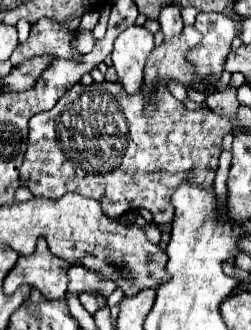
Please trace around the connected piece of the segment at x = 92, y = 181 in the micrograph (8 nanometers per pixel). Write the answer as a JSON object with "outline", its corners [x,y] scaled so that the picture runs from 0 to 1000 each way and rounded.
{"outline":[[[466,252],[291,258],[291,270],[275,270],[275,282],[227,306],[195,342],[155,342],[116,367],[116,433],[84,500],[84,561],[139,597],[227,603],[259,585],[307,585],[386,603],[450,658],[482,658],[538,633],[586,633],[641,706],[681,706],[681,591],[729,548],[801,573],[849,573],[880,421],[904,397],[928,397],[936,361],[880,355],[825,324],[753,336],[681,282],[641,282],[641,330],[594,355],[594,367],[578,367],[570,324],[578,306],[562,282],[514,294]]]}

